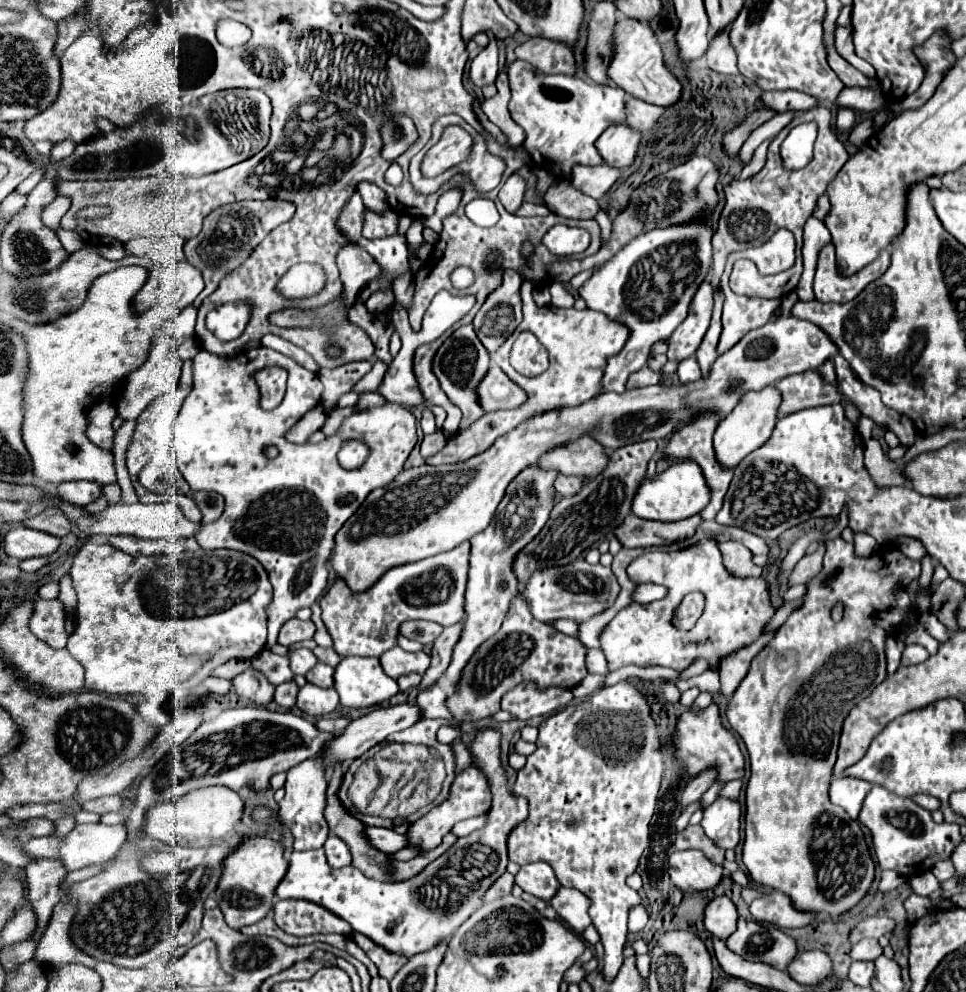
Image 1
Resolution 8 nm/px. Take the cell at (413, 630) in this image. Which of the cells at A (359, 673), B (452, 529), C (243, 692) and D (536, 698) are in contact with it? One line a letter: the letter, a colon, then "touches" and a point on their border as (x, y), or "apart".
A: apart
B: apart
C: apart
D: apart

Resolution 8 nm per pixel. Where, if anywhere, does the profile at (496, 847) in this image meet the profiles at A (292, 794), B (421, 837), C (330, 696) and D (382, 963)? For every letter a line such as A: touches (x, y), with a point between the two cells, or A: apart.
A: touches (308, 849)
B: touches (488, 786)
C: apart
D: touches (380, 945)

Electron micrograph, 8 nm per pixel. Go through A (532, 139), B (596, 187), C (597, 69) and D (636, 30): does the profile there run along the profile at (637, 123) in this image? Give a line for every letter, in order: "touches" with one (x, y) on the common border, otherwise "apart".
A: touches (625, 110)
B: apart
C: apart
D: touches (645, 101)

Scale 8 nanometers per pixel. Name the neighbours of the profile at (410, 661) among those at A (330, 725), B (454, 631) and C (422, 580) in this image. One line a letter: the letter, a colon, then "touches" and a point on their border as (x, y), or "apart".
A: apart
B: touches (429, 663)
C: touches (387, 650)

